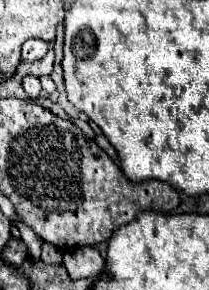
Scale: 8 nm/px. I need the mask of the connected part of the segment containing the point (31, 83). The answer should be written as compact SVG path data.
M25 75L23 81L21 81L21 85L23 85L23 89L31 95L31 99L35 99L35 97L39 95L39 91L41 91L41 83L39 83L39 79L33 77L33 75Z

